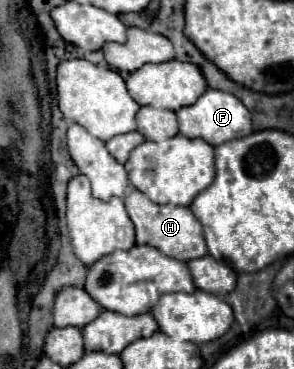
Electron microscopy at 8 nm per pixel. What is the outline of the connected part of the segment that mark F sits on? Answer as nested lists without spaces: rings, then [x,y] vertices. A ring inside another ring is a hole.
[[[208,88],[194,104],[184,106],[176,112],[180,134],[186,138],[200,138],[206,140],[212,146],[218,146],[222,142],[230,142],[234,138],[244,138],[252,132],[252,116],[248,108],[234,96],[222,90]]]

